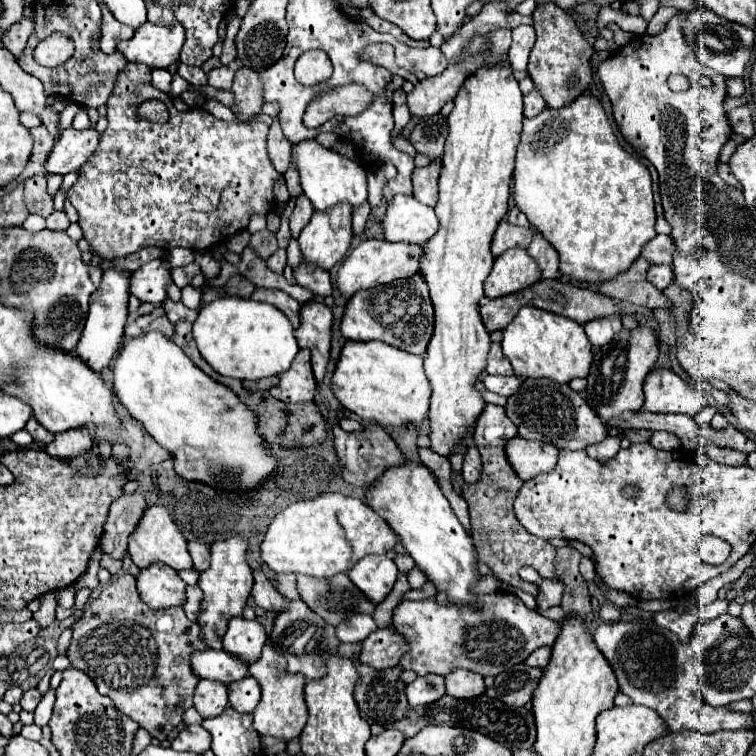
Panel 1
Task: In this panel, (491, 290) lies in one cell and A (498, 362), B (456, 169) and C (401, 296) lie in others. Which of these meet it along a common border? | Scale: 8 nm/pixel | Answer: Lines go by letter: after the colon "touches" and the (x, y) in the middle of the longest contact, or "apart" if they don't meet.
A: apart
B: touches (488, 275)
C: apart

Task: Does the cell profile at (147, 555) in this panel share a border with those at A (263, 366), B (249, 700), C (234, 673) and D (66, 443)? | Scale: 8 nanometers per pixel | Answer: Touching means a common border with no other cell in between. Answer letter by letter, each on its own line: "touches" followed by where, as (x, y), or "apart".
A: apart
B: apart
C: apart
D: apart

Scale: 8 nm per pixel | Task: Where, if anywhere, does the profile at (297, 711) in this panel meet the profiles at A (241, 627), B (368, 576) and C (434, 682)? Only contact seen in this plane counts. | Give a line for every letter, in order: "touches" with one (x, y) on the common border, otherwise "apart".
A: touches (260, 654)
B: apart
C: apart

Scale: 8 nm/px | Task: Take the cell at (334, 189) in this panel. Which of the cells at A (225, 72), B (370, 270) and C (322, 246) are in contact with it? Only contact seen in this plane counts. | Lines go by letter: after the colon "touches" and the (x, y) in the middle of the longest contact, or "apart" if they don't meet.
A: apart
B: apart
C: touches (335, 205)

